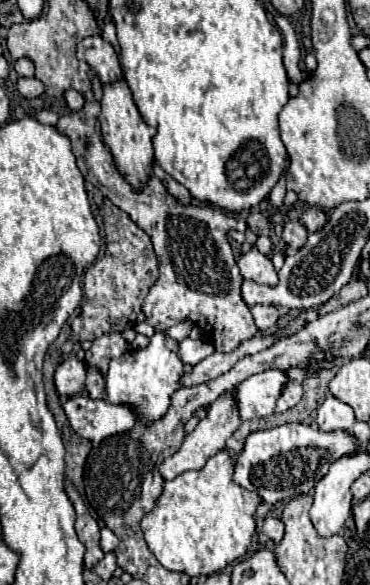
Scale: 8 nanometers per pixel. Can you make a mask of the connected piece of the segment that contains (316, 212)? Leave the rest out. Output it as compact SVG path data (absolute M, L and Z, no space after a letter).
M312 206L312 208L308 208L308 210L302 214L302 222L304 222L304 226L308 228L308 232L316 232L316 230L320 230L320 228L326 224L326 214L322 212L322 208Z

